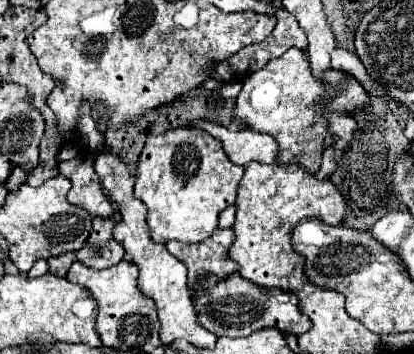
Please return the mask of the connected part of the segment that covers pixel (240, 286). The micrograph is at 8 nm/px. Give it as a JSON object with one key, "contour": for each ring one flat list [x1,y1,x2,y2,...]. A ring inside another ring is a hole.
{"contour":[[232,273,222,281,206,275,194,297,194,309,198,311,200,325,218,337,248,337,264,327,276,327,284,333,300,335,310,327,310,319,298,311,296,297,292,293,284,293,280,289,262,289,248,279,242,279,238,273]]}

